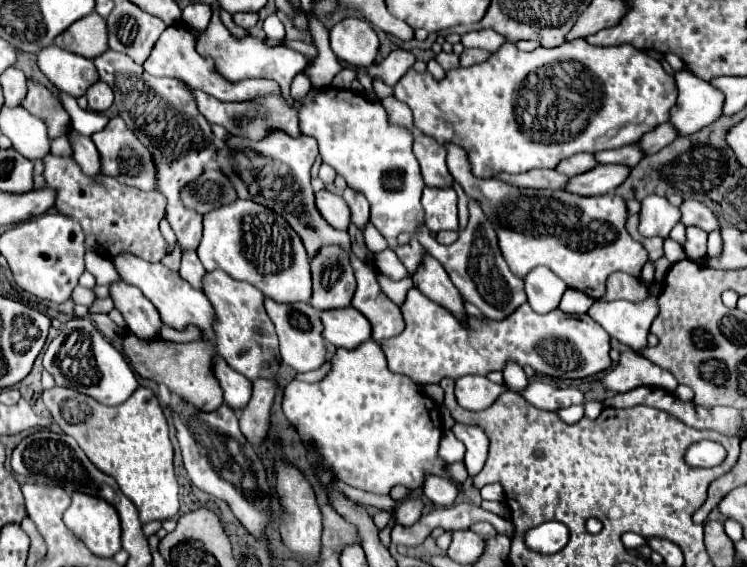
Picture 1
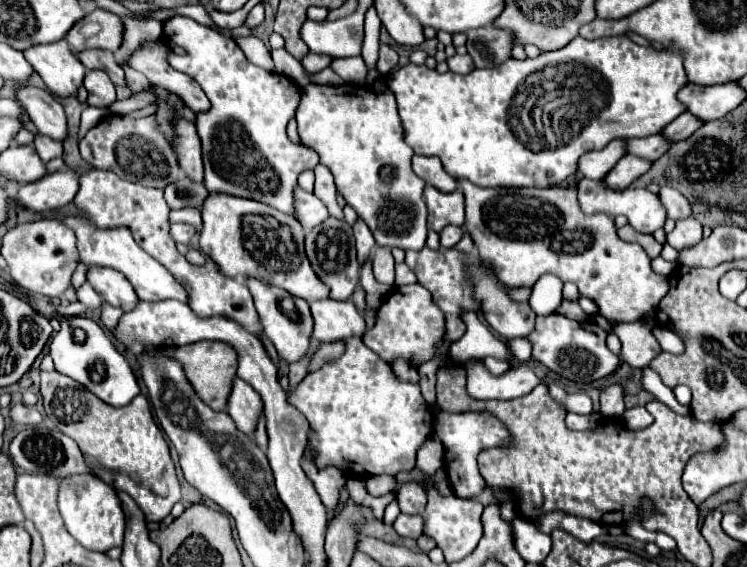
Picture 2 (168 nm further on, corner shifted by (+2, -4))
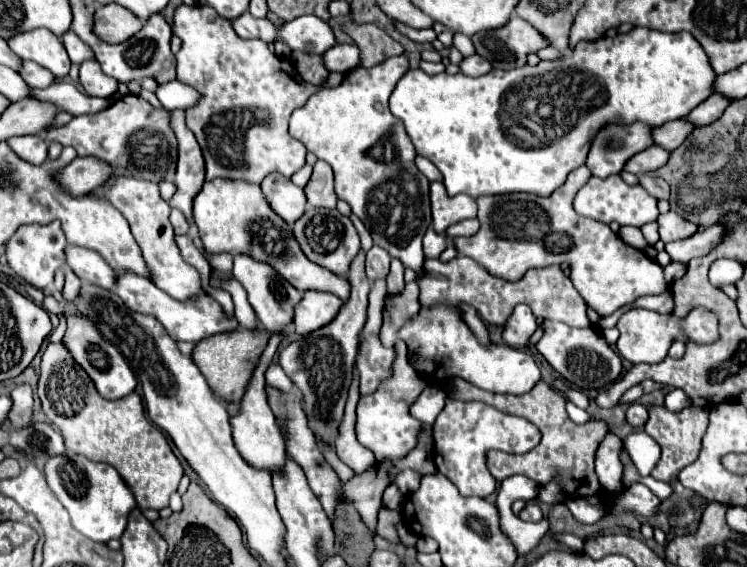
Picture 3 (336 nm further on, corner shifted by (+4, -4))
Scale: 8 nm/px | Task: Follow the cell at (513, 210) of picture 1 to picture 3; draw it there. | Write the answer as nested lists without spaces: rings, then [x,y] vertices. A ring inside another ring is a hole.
[[[587,165],[569,173],[567,183],[553,191],[549,197],[529,193],[509,193],[481,197],[485,201],[485,221],[473,237],[455,237],[453,245],[459,253],[479,259],[491,275],[507,281],[517,281],[531,267],[547,267],[569,263],[571,281],[587,307],[595,309],[601,317],[633,303],[643,295],[659,295],[667,289],[663,267],[627,243],[609,229],[609,225],[585,219],[575,213],[573,197],[587,183],[591,171]]]

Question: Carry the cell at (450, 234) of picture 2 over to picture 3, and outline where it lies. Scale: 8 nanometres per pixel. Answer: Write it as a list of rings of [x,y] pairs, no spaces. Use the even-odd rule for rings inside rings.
[[[465,219],[465,221],[461,221],[461,223],[451,225],[451,227],[447,229],[447,235],[449,235],[451,239],[453,239],[453,237],[459,237],[459,235],[471,237],[471,235],[475,235],[475,233],[479,231],[479,227],[481,227],[479,219]]]

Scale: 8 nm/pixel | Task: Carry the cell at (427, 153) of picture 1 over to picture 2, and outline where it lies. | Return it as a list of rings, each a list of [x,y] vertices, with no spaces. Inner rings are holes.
[[[415,155],[413,157],[413,171],[431,187],[451,193],[457,189],[457,181],[443,171],[443,165],[437,157],[425,157],[425,155]]]

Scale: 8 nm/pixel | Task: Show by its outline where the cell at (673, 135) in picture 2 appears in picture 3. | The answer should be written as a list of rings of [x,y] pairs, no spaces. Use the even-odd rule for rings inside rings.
[[[713,93],[709,99],[705,99],[701,105],[697,105],[687,115],[687,121],[695,123],[695,127],[703,127],[707,123],[713,123],[713,121],[717,121],[723,115],[723,111],[729,107],[729,103],[731,103],[729,97],[725,97],[721,93],[719,95]]]

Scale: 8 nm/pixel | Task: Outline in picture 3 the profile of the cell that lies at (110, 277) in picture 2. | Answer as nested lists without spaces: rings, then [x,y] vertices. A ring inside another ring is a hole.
[[[67,245],[65,249],[67,249],[65,251],[67,265],[83,283],[95,283],[107,289],[115,285],[115,271],[107,267],[105,259],[99,253],[87,251],[87,247],[79,247],[79,245]]]

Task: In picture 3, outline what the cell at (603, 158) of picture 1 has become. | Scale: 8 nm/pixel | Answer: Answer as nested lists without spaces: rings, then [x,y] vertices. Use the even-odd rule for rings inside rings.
[[[675,119],[675,121],[663,123],[661,127],[655,127],[653,135],[657,145],[667,147],[669,151],[675,151],[691,131],[693,131],[693,125],[687,119]]]

